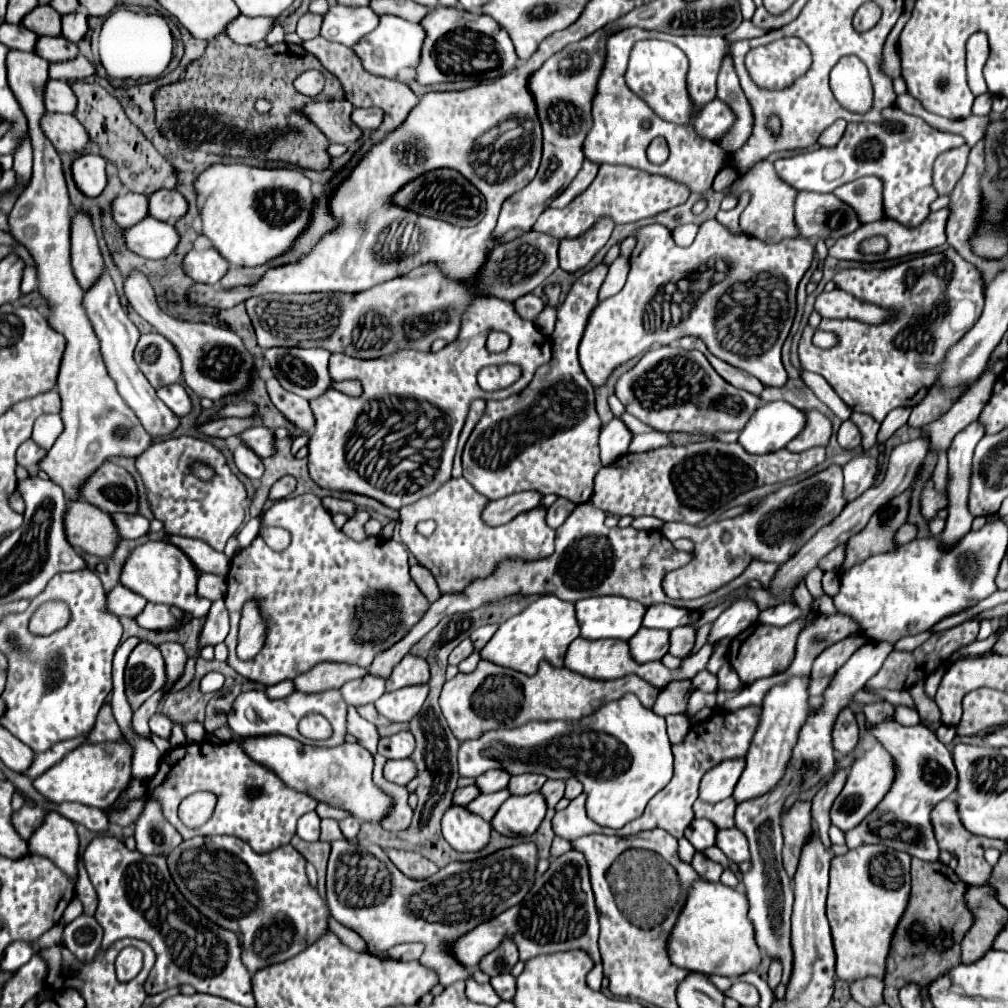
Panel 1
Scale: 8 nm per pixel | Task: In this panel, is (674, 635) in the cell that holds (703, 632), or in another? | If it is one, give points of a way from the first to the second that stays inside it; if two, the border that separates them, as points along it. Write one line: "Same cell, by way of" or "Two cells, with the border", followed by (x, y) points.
Two cells, with the border (689, 655), (695, 645), (696, 631)

